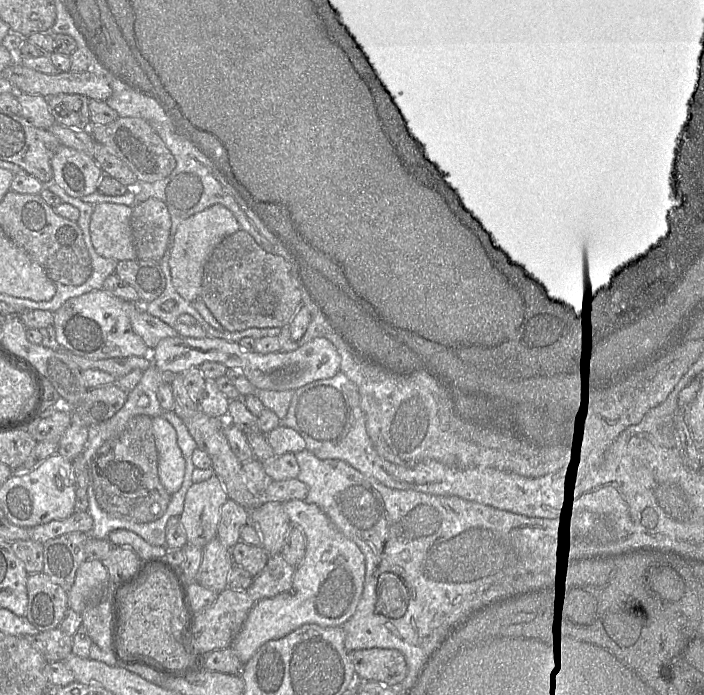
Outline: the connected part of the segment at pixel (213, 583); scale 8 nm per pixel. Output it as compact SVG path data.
M215 538L202 548L202 561L196 581L220 593L228 587L228 576L234 565L230 549Z

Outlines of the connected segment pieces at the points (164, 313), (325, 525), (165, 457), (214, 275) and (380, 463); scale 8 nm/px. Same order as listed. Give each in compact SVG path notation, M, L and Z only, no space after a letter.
M169 249L159 262L165 276L165 289L162 294L152 302L141 304L141 307L150 315L160 319L167 325L174 327L174 323L181 314L193 316L198 324L203 328L205 323L202 316L194 308L192 302L182 298L172 284L169 267Z
M289 500L283 503L283 509L292 525L299 527L305 535L305 556L295 568L289 591L259 600L249 611L241 631L231 644L231 648L243 664L248 662L264 643L283 638L305 624L322 627L342 626L354 614L362 595L366 567L364 555L358 546L343 535L315 504L307 503L305 500Z
M162 416L153 417L151 424L158 453L158 476L168 494L173 495L183 483L186 462L177 444L177 434L174 427Z
M243 230L225 237L211 253L204 266L199 299L228 331L288 327L302 305L290 264L266 252Z
M340 371L331 378L316 380L294 390L281 424L297 431L305 440L305 449L317 458L343 461L389 488L411 490L412 487L421 487L422 480L432 483L434 479L447 478L447 472L453 474L452 466L436 460L403 467L384 459L368 435L366 415L361 407L358 388Z

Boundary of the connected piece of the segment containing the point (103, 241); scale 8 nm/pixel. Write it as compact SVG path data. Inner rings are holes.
M97 203L91 216L90 233L95 251L104 258L117 261L137 258L132 239L133 207Z

